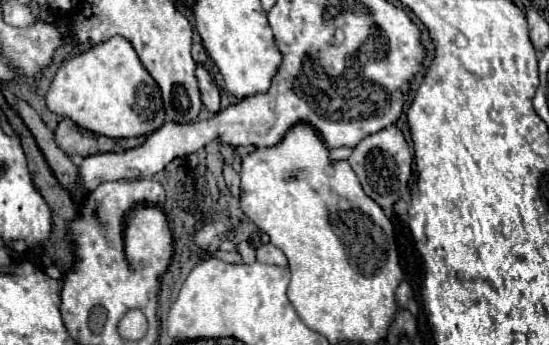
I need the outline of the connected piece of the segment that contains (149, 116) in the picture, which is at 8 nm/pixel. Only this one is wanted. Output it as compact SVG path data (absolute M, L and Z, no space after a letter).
M119 35L67 59L51 81L47 107L61 117L73 119L87 131L113 139L149 137L165 121L161 89L141 65L131 43Z

